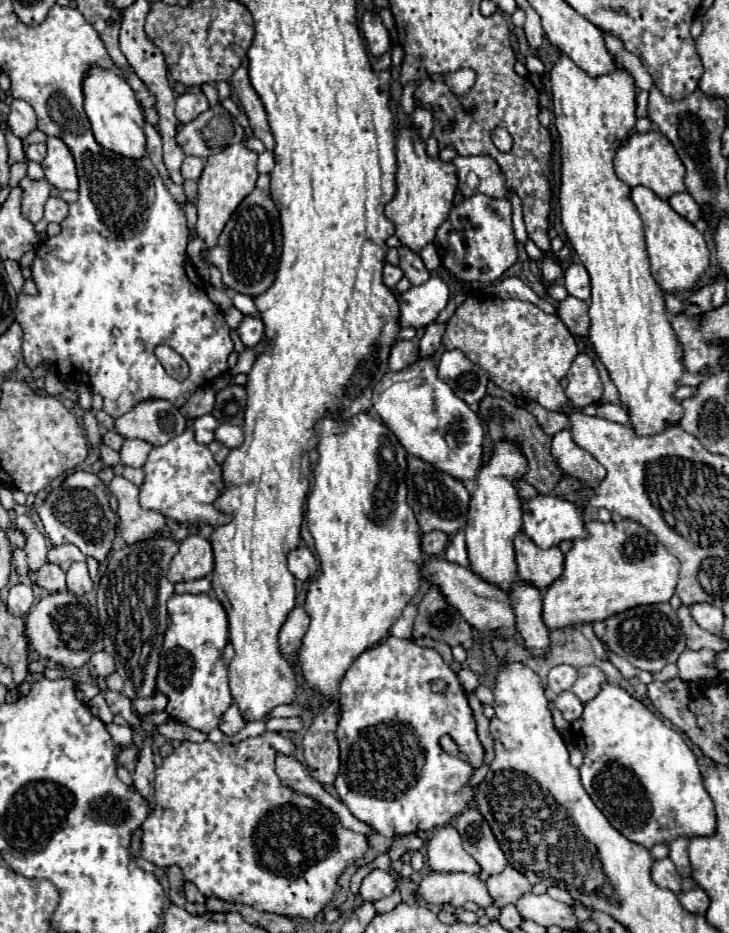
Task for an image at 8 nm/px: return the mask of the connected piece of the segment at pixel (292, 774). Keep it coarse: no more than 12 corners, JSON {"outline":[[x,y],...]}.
{"outline":[[278,755],[276,773],[298,793],[324,803],[344,827],[372,837],[340,799],[316,783],[298,759]]}

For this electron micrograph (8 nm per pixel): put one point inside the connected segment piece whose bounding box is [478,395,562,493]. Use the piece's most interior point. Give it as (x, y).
(501, 419)

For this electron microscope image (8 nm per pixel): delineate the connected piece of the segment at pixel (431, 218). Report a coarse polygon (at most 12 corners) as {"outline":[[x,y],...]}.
{"outline":[[412,127],[396,139],[386,217],[402,245],[434,241],[456,195],[456,167],[426,155]]}

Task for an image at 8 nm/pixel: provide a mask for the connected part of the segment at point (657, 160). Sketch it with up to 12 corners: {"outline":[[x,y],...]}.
{"outline":[[656,129],[616,151],[616,175],[660,199],[686,191],[684,165]]}

